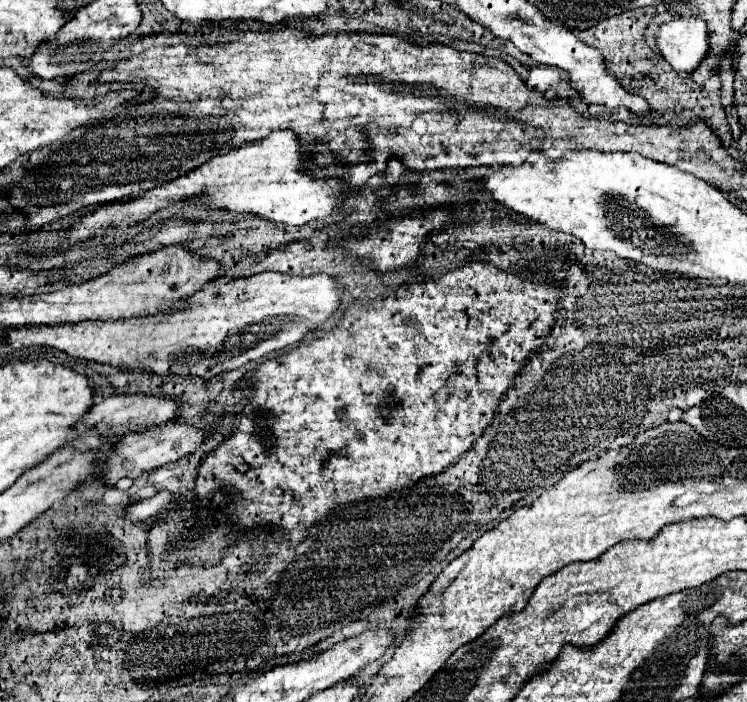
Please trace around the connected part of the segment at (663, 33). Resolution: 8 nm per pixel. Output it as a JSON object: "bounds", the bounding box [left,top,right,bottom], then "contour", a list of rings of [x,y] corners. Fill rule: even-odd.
{"bounds":[655,18,709,72],"contour":[[[673,18],[659,26],[655,38],[659,54],[675,72],[693,72],[707,56],[709,34],[701,18]]]}

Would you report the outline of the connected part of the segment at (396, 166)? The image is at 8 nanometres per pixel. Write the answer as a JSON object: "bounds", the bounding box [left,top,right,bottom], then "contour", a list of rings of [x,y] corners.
{"bounds":[385,158,403,182],"contour":[[[393,158],[393,160],[389,160],[389,164],[387,164],[387,170],[385,170],[385,180],[389,180],[389,182],[397,182],[399,178],[403,176],[403,162],[397,162],[397,158]]]}

